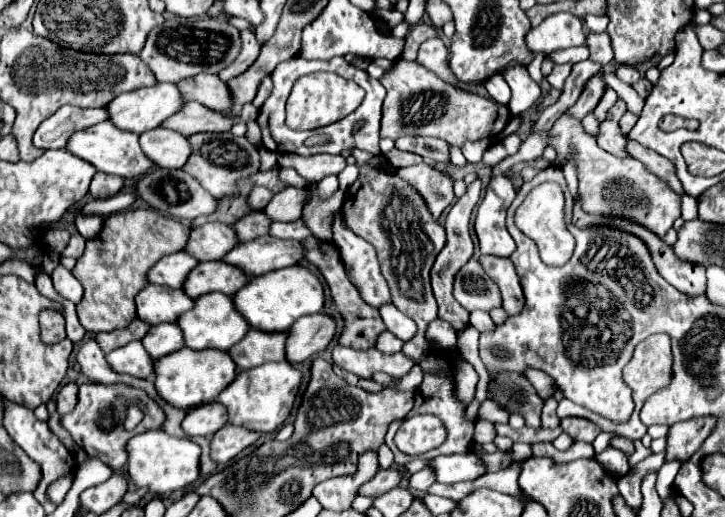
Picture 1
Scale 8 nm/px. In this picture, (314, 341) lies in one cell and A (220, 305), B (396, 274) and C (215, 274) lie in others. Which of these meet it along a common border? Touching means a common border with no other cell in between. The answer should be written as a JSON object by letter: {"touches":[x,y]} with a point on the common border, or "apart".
{"A":"apart","B":"apart","C":"apart"}

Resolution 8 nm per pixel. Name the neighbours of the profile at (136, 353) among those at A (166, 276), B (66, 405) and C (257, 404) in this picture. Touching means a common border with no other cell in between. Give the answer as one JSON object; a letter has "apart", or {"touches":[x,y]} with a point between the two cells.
{"A":"apart","B":"apart","C":"apart"}

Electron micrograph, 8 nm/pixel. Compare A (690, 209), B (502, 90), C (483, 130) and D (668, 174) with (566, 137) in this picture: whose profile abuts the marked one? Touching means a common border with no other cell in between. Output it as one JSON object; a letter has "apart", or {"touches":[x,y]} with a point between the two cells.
{"A":{"touches":[679,205]},"B":"apart","C":"apart","D":{"touches":[655,174]}}

